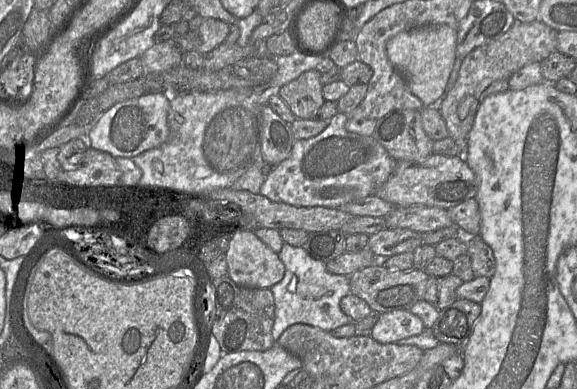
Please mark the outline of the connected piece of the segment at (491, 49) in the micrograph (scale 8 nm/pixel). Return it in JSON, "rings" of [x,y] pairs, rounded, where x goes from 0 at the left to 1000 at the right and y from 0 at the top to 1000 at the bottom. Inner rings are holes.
{"rings":[[[893,51],[887,69],[875,87],[823,123],[802,152],[787,219],[778,231],[771,234],[756,272],[742,272],[754,275],[761,283],[771,308],[778,350],[795,378],[795,401],[806,404],[808,398],[811,347],[818,332],[823,296],[832,267],[832,244],[837,234],[841,234],[856,208],[880,206],[893,185],[912,165],[920,159],[936,162],[953,139],[965,131],[965,82],[967,80],[962,75],[932,51],[917,59],[906,59]]]}

